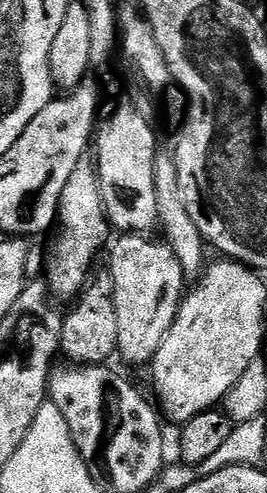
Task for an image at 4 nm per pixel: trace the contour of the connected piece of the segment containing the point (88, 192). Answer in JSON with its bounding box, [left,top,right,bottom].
[46,160,110,300]

